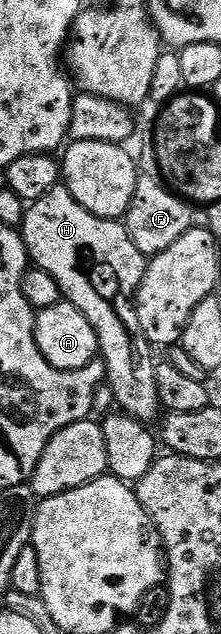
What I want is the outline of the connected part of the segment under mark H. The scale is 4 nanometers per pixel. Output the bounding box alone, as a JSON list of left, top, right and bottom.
[21,187,158,422]

